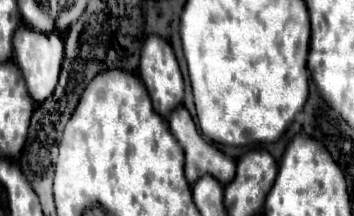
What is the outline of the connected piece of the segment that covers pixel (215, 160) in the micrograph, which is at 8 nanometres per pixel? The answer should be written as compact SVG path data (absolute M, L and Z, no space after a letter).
M184 106L172 112L172 116L168 118L168 126L178 144L184 148L186 180L190 186L194 186L206 174L214 176L222 186L232 182L232 176L236 174L236 162L200 136L192 116Z

